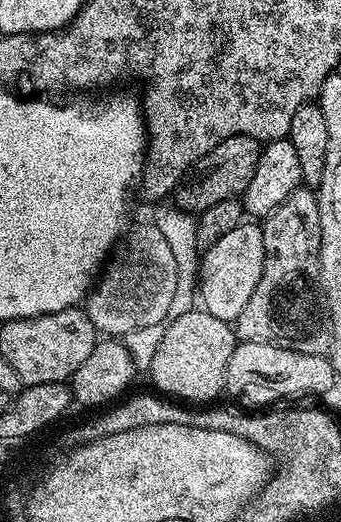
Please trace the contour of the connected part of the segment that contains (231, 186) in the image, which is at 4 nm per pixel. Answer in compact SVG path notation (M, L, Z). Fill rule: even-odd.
M232 136L224 140L224 144L216 144L208 156L197 162L188 177L174 191L173 201L182 210L201 212L212 208L212 204L220 204L220 200L238 198L252 184L252 176L256 172L256 164L260 164L263 143L252 136Z

